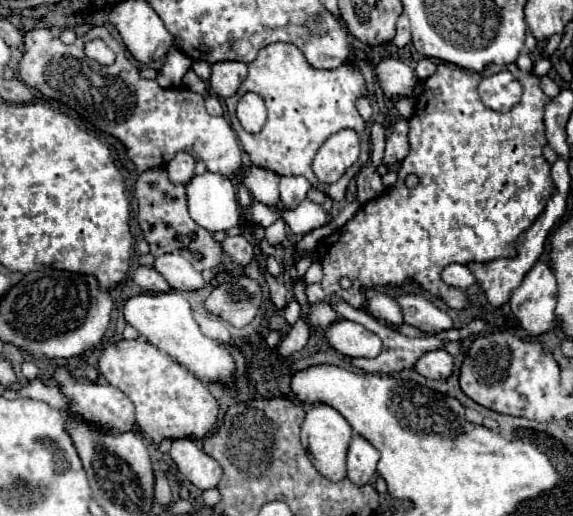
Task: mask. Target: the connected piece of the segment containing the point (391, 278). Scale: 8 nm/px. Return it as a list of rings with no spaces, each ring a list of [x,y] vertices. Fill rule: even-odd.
[[[439,62],[437,72],[425,80],[423,92],[415,100],[415,114],[409,118],[409,144],[411,150],[401,162],[399,178],[393,188],[387,188],[379,198],[367,202],[359,212],[335,234],[327,236],[317,244],[317,252],[323,264],[323,280],[319,284],[307,286],[307,300],[327,302],[329,296],[341,296],[351,306],[361,308],[363,296],[361,286],[385,286],[403,284],[407,278],[421,284],[435,296],[441,296],[451,308],[465,308],[469,298],[441,280],[441,270],[453,262],[491,262],[497,258],[515,258],[515,244],[521,232],[531,228],[531,224],[543,214],[547,200],[555,194],[555,184],[551,180],[551,164],[543,156],[545,126],[543,126],[543,106],[545,94],[539,88],[539,78],[521,72],[515,64],[497,66],[489,64],[483,72],[473,72],[459,68],[449,62]],[[509,70],[523,86],[521,102],[517,102],[509,112],[489,110],[477,92],[479,82],[491,72]],[[415,174],[419,186],[409,190],[405,186],[405,176]],[[341,278],[353,282],[351,288],[341,288]]]

